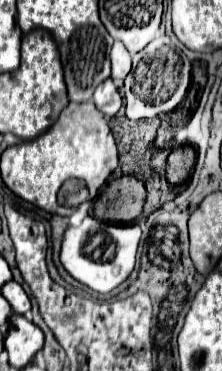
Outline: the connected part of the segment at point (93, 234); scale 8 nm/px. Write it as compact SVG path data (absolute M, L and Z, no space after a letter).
M86 218L80 226L72 226L64 234L60 262L70 272L72 278L86 284L94 292L108 294L118 284L122 284L130 272L134 270L136 250L140 244L140 228L138 224L116 226L108 222L100 222L96 218Z

